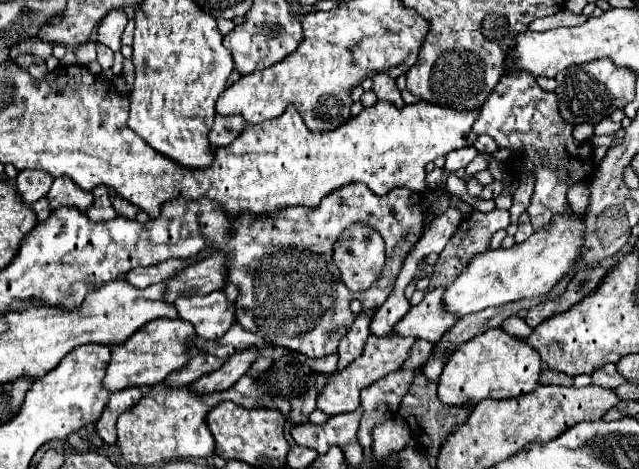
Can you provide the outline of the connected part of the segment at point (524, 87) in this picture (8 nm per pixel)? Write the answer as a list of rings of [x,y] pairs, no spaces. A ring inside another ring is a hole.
[[[505,73],[497,87],[493,89],[493,93],[489,95],[489,99],[485,101],[485,105],[479,109],[479,117],[473,123],[473,131],[477,135],[489,135],[497,141],[499,147],[507,147],[511,151],[515,151],[515,157],[509,161],[509,171],[513,175],[517,175],[517,179],[523,179],[527,173],[535,173],[537,181],[535,181],[535,191],[531,197],[531,205],[527,207],[527,215],[531,219],[531,225],[535,231],[543,229],[547,223],[551,223],[555,213],[561,213],[567,209],[567,189],[573,183],[579,181],[587,181],[593,171],[593,149],[589,143],[575,143],[573,139],[573,125],[561,121],[561,115],[557,113],[557,99],[553,97],[553,93],[543,91],[535,77],[531,73]]]

